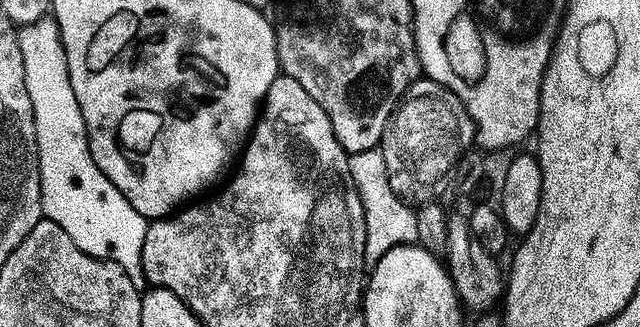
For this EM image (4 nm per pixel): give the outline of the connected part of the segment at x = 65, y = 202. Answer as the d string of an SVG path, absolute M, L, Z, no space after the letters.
M46 17L23 27L19 36L22 64L26 64L26 89L30 91L38 128L44 218L58 224L82 252L118 264L136 286L143 287L146 279L142 248L150 222L134 210L126 196L94 164L82 108L78 108L78 96L74 96L70 84L68 54L64 51L60 26Z

